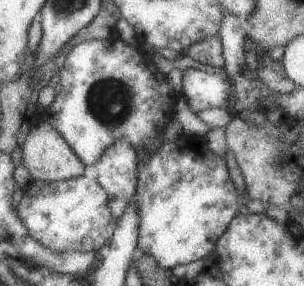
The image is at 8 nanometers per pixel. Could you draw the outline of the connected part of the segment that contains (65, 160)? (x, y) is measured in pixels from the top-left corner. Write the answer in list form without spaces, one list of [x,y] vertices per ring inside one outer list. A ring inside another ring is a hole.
[[[41,117],[31,130],[21,151],[23,151],[22,165],[27,166],[35,180],[46,182],[70,180],[85,175],[87,171],[84,161],[81,161],[81,158],[73,151],[72,145],[69,145],[65,136],[44,117]]]

